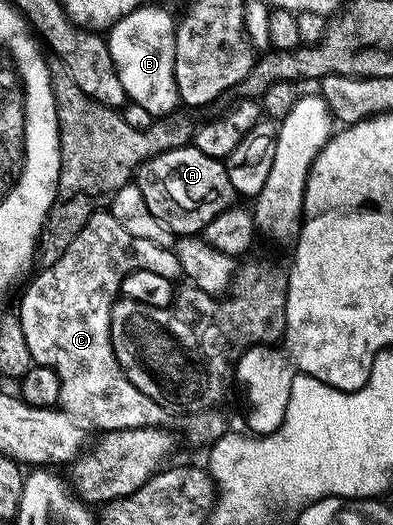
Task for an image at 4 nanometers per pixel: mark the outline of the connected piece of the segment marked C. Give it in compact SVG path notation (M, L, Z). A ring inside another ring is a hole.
M99 209L82 226L80 233L76 233L62 256L41 269L43 271L34 280L31 278L25 284L26 292L18 303L17 326L26 343L24 351L34 358L33 362L40 367L50 367L56 373L61 410L81 421L87 428L95 427L95 432L98 433L129 427L161 428L163 407L152 401L152 397L140 393L140 389L136 389L136 385L128 381L120 361L116 361L108 330L108 312L114 300L119 298L124 277L128 277L133 271L160 273L160 277L181 280L183 274L177 250L161 247L152 241L144 241L144 237L132 237L132 233L128 233L128 229L124 229L124 225L120 225L120 221L116 221L116 217L112 217L109 210Z

